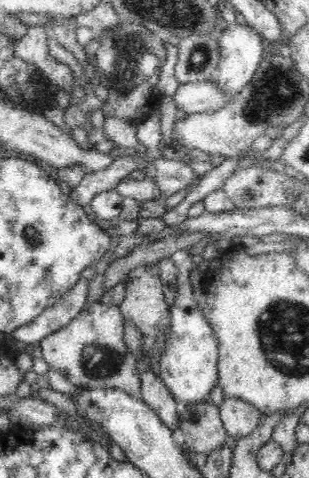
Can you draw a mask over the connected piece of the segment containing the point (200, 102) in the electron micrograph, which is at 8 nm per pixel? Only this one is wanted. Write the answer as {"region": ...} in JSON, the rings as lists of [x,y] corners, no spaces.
{"region":[[[214,80],[179,85],[173,103],[187,114],[207,113],[221,109],[235,97],[219,92]]]}

